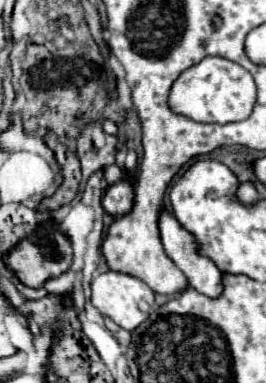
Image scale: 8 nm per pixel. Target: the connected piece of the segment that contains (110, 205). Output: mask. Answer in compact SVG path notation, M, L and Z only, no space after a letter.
M119 181L115 185L109 185L103 197L103 209L111 217L123 217L123 213L131 211L133 203L135 203L135 191L129 181Z

